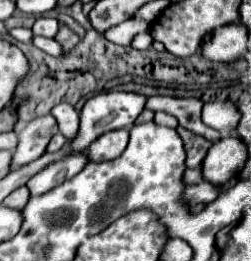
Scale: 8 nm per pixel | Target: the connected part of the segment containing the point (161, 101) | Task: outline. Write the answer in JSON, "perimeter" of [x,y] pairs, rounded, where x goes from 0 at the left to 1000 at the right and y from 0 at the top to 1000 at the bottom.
{"perimeter":[[[618,364],[586,379],[586,410],[610,425],[665,425],[681,441],[697,441],[713,456],[713,479],[761,494],[769,510],[809,517],[833,540],[865,540],[880,517],[849,494],[833,494],[825,479],[809,479],[801,464],[801,410],[809,387],[777,379],[777,372],[649,372],[649,364]]]}

